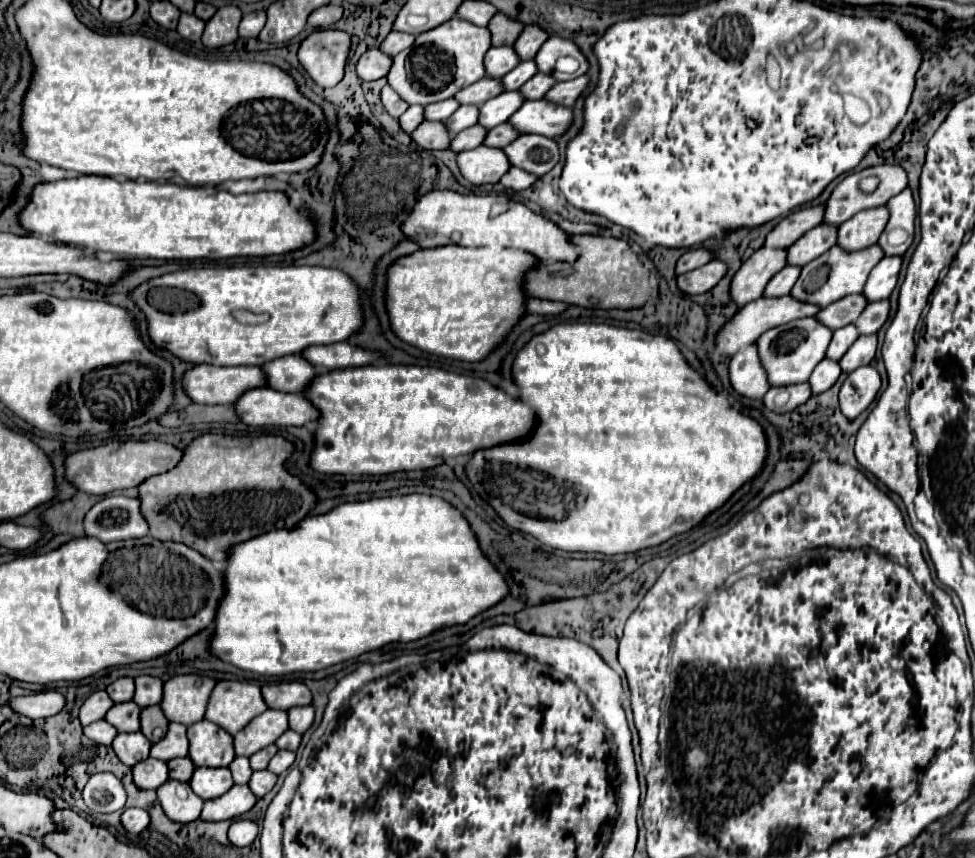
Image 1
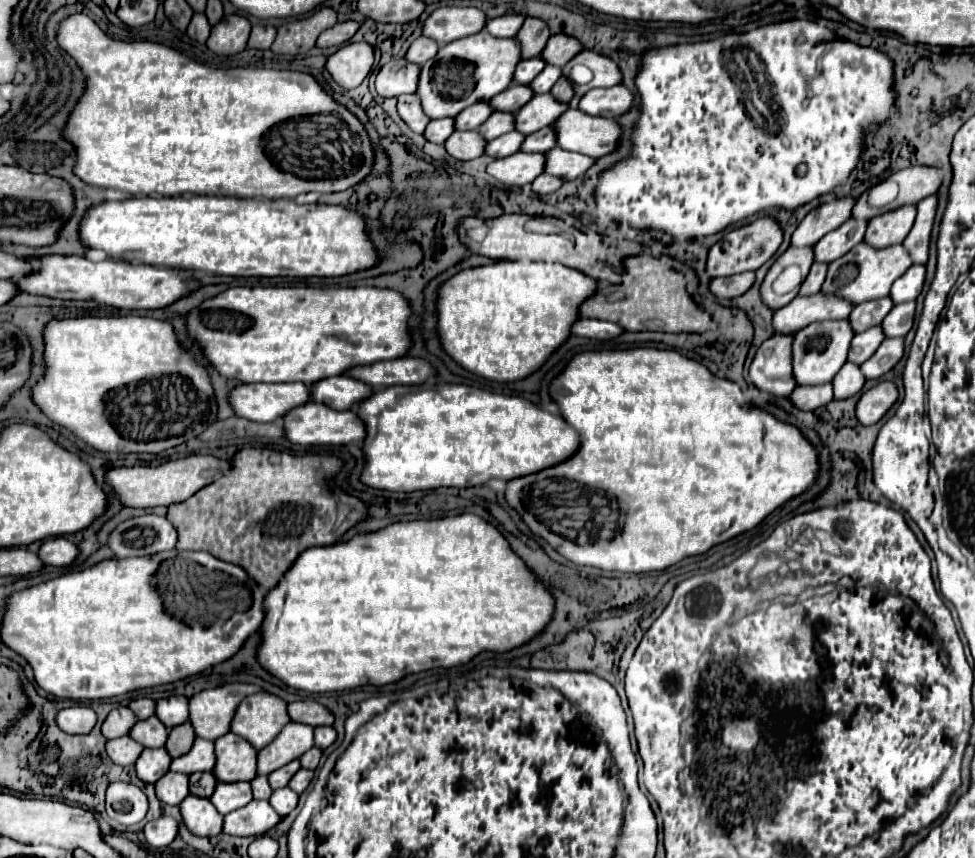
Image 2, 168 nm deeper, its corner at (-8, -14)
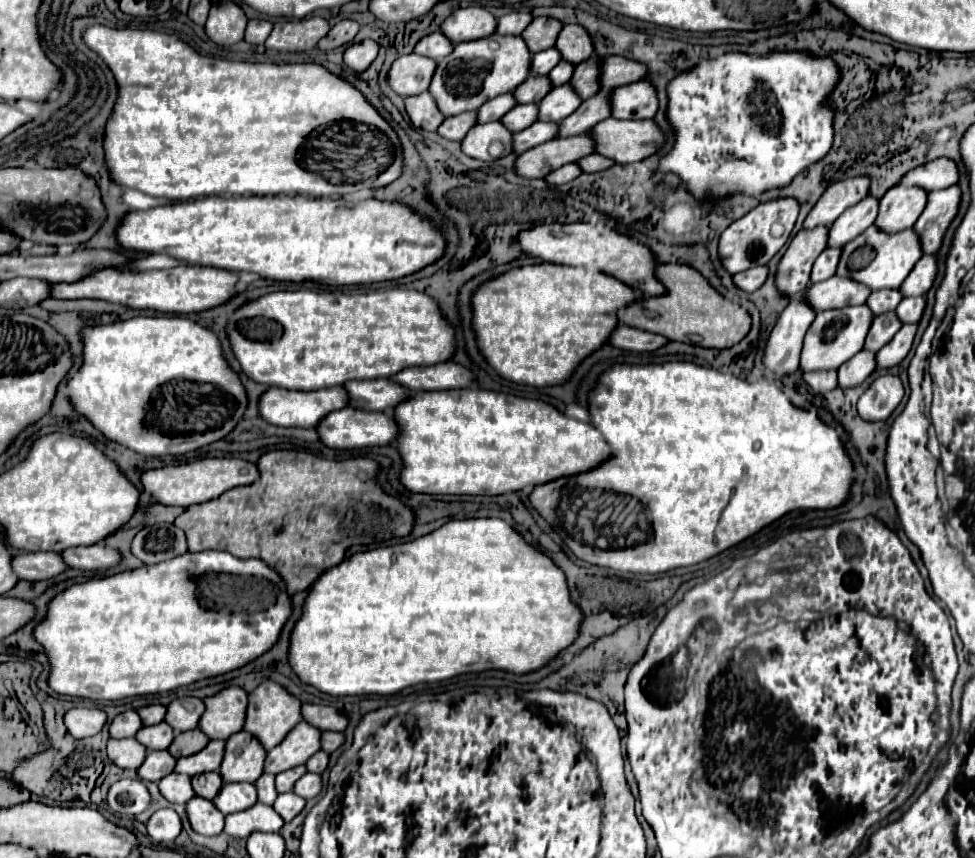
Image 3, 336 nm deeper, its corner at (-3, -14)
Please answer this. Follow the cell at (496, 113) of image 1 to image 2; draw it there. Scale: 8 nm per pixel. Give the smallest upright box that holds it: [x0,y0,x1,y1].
[513,94,567,134]

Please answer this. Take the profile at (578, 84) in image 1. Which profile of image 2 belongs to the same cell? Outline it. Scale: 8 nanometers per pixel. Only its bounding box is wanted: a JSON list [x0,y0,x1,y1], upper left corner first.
[579,86,633,118]

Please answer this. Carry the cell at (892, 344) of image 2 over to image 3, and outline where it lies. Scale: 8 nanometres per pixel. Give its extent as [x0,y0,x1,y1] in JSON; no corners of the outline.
[876,324,918,368]

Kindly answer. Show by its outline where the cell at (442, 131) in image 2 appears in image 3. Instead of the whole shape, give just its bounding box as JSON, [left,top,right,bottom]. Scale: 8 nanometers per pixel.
[438,112,478,140]

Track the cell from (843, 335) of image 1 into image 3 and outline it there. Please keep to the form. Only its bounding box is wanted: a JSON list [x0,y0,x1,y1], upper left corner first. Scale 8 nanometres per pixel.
[866,310,902,352]

